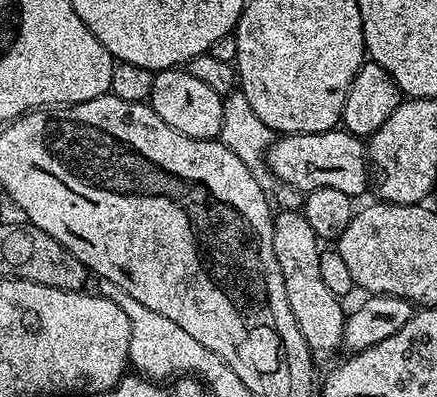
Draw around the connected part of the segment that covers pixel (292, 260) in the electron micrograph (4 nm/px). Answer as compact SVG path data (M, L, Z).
M304 211L277 212L273 217L273 245L275 258L279 261L279 270L283 270L283 286L287 286L287 302L291 305L291 314L295 314L295 322L299 322L299 330L303 330L303 338L314 353L333 352L342 347L341 335L345 329L346 309L341 309L342 301L323 282L321 277L322 245L319 243L315 230L311 230L311 222L307 222Z

